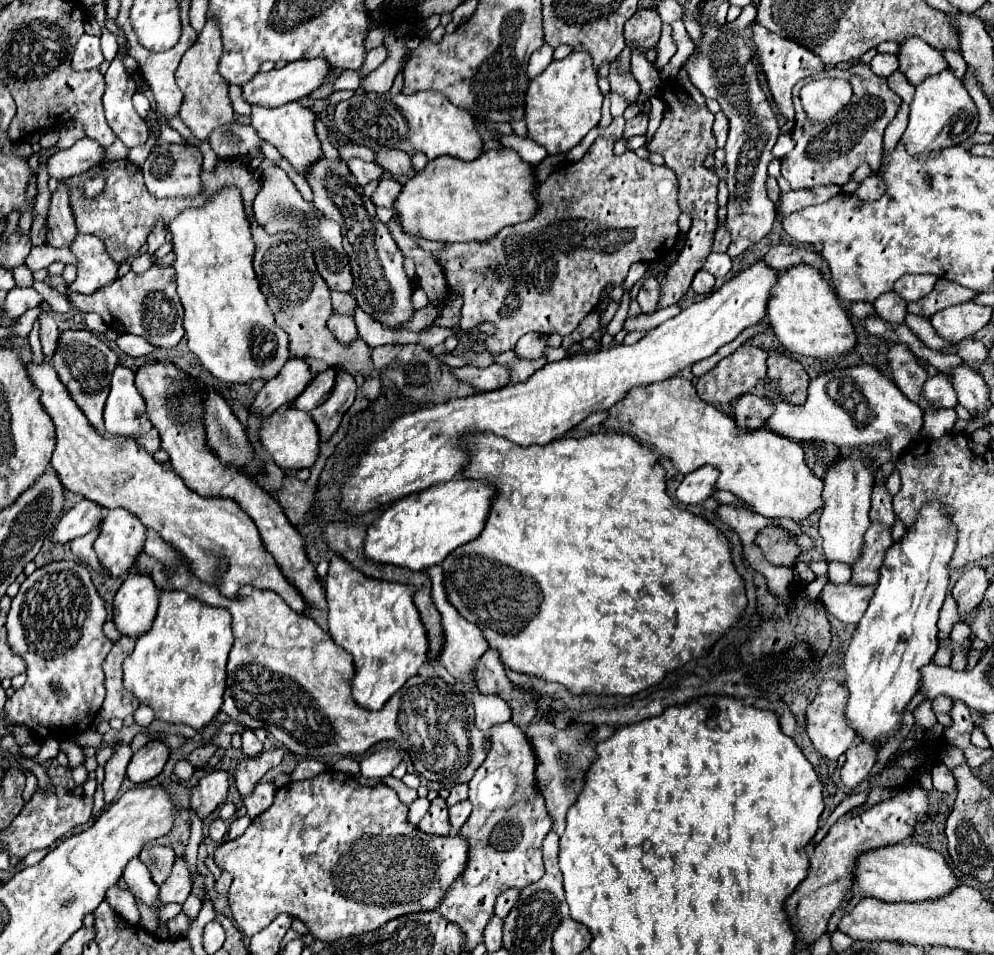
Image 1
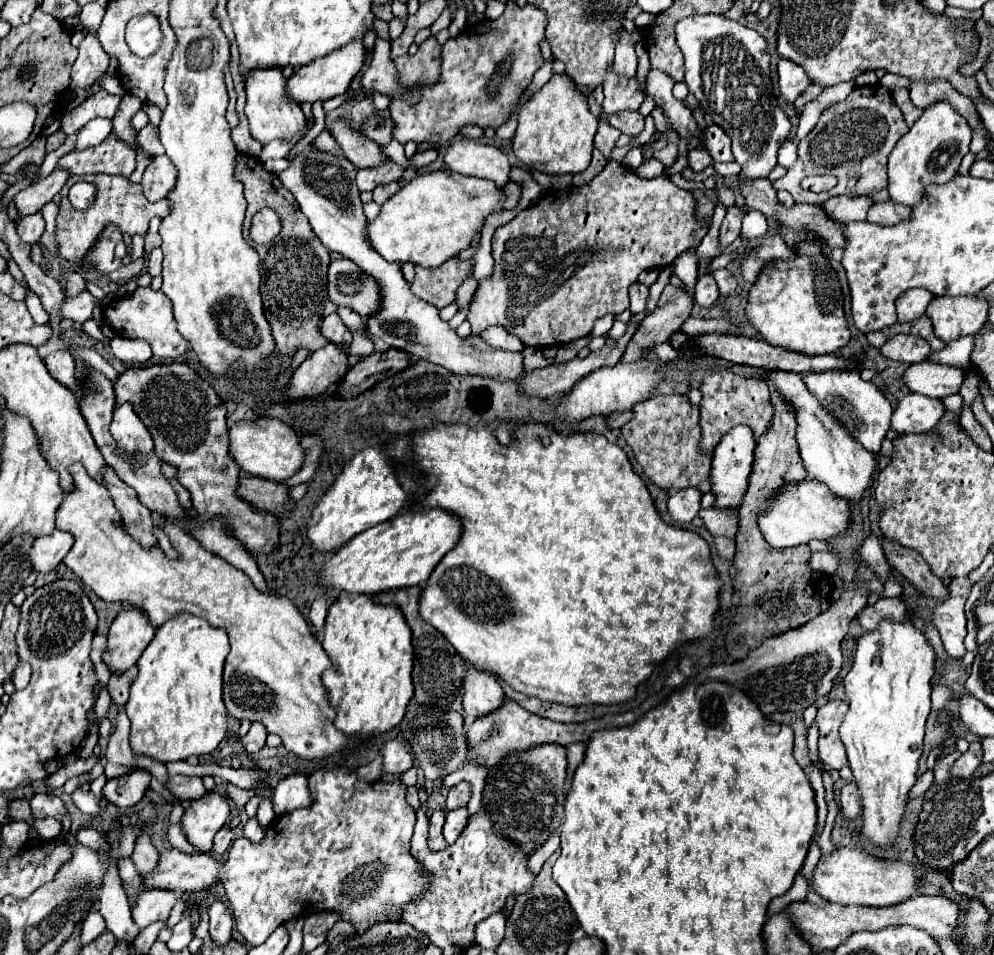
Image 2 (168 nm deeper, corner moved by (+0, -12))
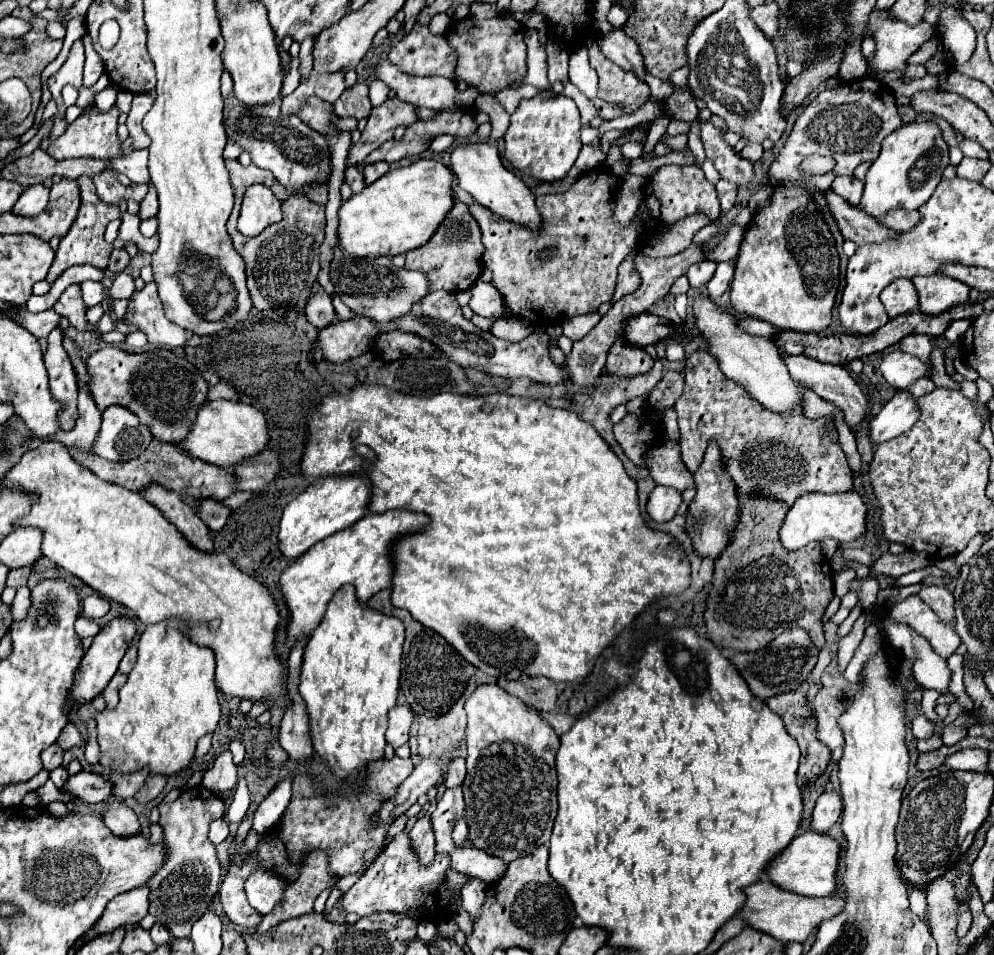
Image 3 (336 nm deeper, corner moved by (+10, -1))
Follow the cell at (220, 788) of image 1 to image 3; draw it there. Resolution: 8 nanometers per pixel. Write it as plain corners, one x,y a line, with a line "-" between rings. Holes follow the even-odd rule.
206,787
184,791
174,803
160,803
160,827
164,831
166,859
162,867
146,881
150,889
148,913
156,917
176,939
188,939
192,925
210,909
212,899
220,891
222,867
216,847
208,839
208,827
214,819
224,817
224,801

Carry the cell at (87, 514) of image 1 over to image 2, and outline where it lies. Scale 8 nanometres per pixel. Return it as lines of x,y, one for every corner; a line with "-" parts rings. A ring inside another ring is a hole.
54,530
48,536
40,536
30,550
30,562
36,572
54,570
74,546
74,536
64,530

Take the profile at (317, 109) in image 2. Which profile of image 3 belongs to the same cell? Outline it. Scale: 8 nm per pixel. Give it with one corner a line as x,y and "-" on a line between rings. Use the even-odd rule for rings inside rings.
306,37
304,41
300,44
300,77
304,79
304,77
308,77
310,72
313,69
313,57
312,57
312,45
314,45
314,39
312,37

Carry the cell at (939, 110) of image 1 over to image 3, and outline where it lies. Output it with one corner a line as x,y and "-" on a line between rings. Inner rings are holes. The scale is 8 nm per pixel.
914,121
908,125
902,125
900,129
896,129
896,133
890,133
884,143
882,143
882,151
878,155
878,159
872,163
872,167
866,173
864,179
864,195
860,199
860,207
874,219
884,217
888,211
902,207
902,209
918,209
920,205
924,205
934,189
938,187
940,179
942,179
942,171
948,165
948,145
942,139
940,129
936,127
936,123
930,121

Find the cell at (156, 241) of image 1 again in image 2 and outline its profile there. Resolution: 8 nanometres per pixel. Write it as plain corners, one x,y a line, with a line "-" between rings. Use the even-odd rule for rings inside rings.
160,218
150,220
150,228
148,228
148,234
146,234
146,244
144,244
146,254
150,254
154,248
158,248
162,244
160,234
158,234
158,226
160,226

